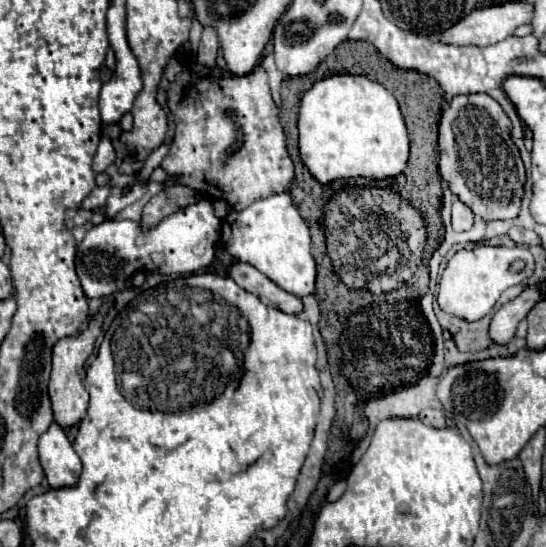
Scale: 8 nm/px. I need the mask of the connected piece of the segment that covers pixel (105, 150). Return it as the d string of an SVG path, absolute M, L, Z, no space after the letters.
M103 135L101 137L101 143L99 143L99 149L97 149L97 155L93 159L93 169L105 171L113 161L115 161L115 149L113 149L109 137Z

